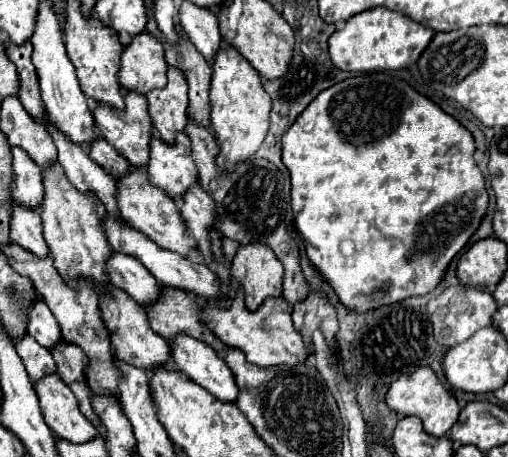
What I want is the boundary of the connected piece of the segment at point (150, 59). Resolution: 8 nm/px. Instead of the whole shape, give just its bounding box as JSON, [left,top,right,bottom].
[118,31,168,93]

